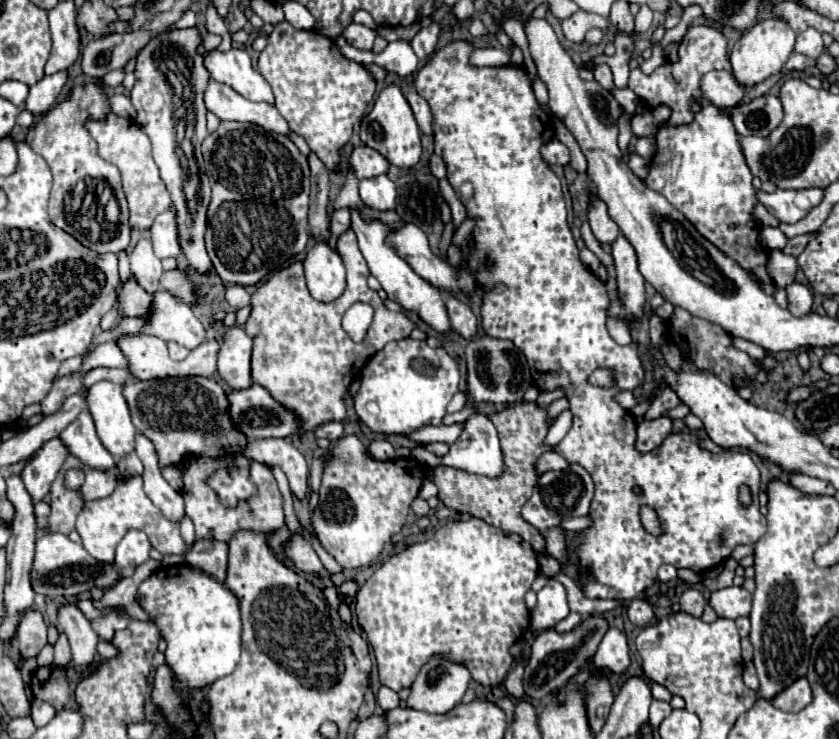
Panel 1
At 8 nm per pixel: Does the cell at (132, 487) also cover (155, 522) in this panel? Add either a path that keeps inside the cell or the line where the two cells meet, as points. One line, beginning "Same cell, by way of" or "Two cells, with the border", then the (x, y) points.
Same cell, by way of (146, 505)

